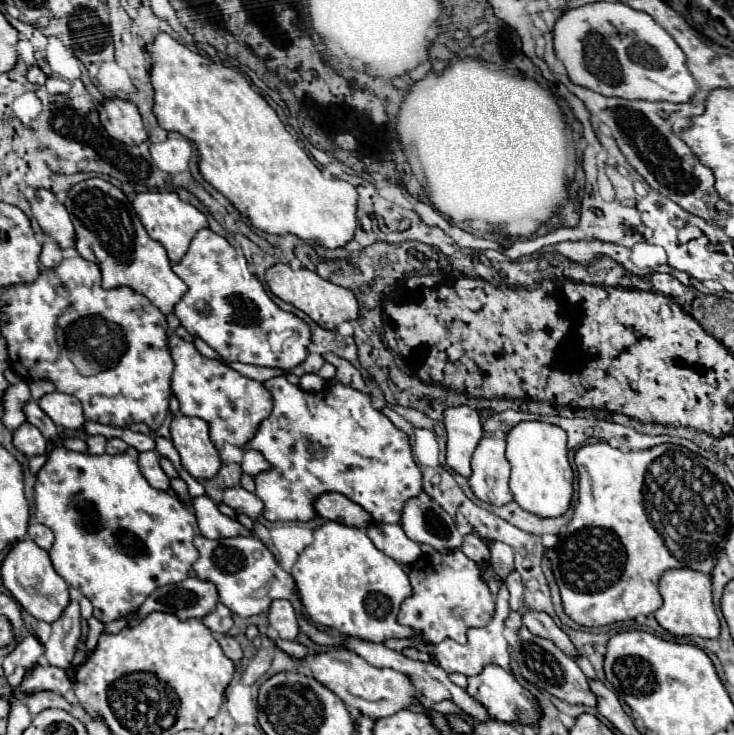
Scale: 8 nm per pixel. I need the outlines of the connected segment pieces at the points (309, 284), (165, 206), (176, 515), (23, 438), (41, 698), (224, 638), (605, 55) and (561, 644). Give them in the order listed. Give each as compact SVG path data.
M278 263L266 271L266 285L270 291L280 297L282 301L294 305L296 309L304 311L312 321L316 321L322 329L336 329L344 321L358 319L358 301L350 289L330 283L322 279L318 273L310 269L292 269L286 263Z
M156 191L138 193L132 203L134 203L134 209L136 209L142 225L146 227L148 235L152 239L160 241L166 247L170 261L180 261L186 255L188 245L190 245L192 237L198 233L198 229L208 227L206 215L202 211L198 211L196 207L192 207L190 203L182 201L178 197L178 193L174 193L174 191L168 191L168 193L156 193Z
M62 445L54 447L50 459L38 471L34 499L36 521L48 525L54 533L50 559L56 573L88 597L94 605L94 617L106 623L136 611L158 587L180 583L194 575L192 563L198 559L198 549L192 543L196 517L192 511L186 511L176 497L150 487L138 469L138 451L132 447L122 455L88 455Z
M24 423L14 431L14 447L26 457L34 457L46 451L46 439L38 427L34 427L32 423Z
M40 691L40 693L28 695L28 697L24 697L24 703L32 715L38 715L40 711L44 711L48 707L58 707L58 709L64 709L68 713L74 711L74 707L76 707L66 697L62 697L60 693L54 693L54 691Z
M220 635L220 637L218 637L218 643L220 643L220 647L224 649L224 653L226 653L232 661L240 661L240 659L242 659L242 647L240 647L240 643L238 643L234 637L230 637L230 635Z
M620 1L566 9L554 25L554 51L574 85L606 97L682 103L698 89L686 67L686 55L670 33L648 13Z
M532 611L532 613L524 613L522 615L522 621L524 625L538 637L544 637L544 639L550 639L558 649L562 649L566 655L570 655L572 659L576 659L580 653L578 649L574 647L574 643L568 639L568 635L552 621L552 617L548 613L538 613L538 611Z

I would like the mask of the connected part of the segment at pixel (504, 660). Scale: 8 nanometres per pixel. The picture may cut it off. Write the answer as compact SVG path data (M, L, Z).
M502 583L500 585L500 591L498 591L498 595L496 595L496 615L494 615L494 619L490 621L490 625L488 627L482 627L482 629L470 629L468 631L468 643L466 645L460 645L460 643L456 643L456 641L452 641L452 639L444 639L442 643L422 643L422 641L418 641L418 639L386 639L384 641L384 645L388 647L388 649L394 649L394 651L402 651L402 649L406 649L406 647L414 647L414 649L418 649L418 651L426 651L426 653L430 653L430 655L434 655L436 659L438 659L438 663L440 663L440 667L446 671L446 673L462 673L462 675L466 675L466 677L472 677L472 675L478 675L482 669L484 669L484 665L488 665L488 663L494 663L494 665L500 665L502 669L510 669L510 653L508 653L508 643L506 643L506 639L504 639L504 635L502 635L502 631L504 631L504 619L508 617L508 613L510 613L510 605L508 605L508 597L510 597L510 593L508 593L508 589L506 589L506 585Z

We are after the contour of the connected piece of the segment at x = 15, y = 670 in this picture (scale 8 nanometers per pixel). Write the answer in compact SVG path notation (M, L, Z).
M26 635L18 645L16 649L4 657L4 673L6 673L6 679L12 687L20 685L24 673L34 667L40 659L40 655L44 653L44 645L34 637L34 635Z

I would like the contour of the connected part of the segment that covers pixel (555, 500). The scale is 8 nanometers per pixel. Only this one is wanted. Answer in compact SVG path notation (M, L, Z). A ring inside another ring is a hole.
M522 421L508 431L506 457L512 465L510 489L514 501L538 517L560 517L570 509L574 495L574 469L568 461L568 435L564 429L542 421Z

